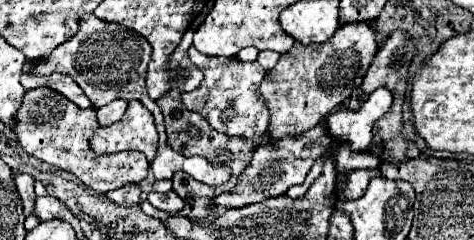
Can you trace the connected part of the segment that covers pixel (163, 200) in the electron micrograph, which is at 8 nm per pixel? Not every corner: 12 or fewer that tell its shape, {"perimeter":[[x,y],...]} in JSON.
{"perimeter":[[175,191],[147,195],[153,207],[169,213],[183,209],[183,199]]}

